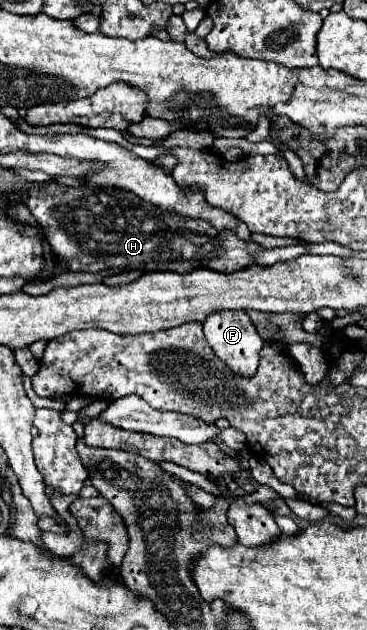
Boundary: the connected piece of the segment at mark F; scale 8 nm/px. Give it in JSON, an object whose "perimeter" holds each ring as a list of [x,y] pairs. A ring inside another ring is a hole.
{"perimeter":[[[223,311],[213,313],[203,321],[203,333],[211,349],[217,353],[217,357],[235,373],[251,377],[257,371],[259,365],[259,351],[265,345],[265,341],[259,337],[257,329],[253,327],[249,315],[245,311]]]}

